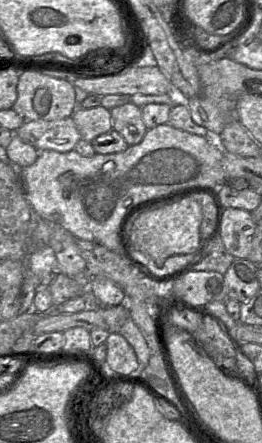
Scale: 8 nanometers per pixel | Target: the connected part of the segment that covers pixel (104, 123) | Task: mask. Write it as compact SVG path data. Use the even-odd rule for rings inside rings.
M103 106L91 109L78 107L72 119L81 134L81 138L92 142L97 136L112 130L110 110Z

